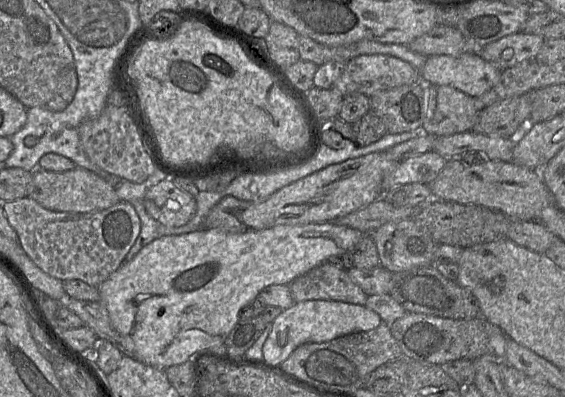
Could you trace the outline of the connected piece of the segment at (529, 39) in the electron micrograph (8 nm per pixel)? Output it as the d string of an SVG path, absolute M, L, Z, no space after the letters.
M518 32L484 46L480 55L504 71L525 60L534 60L543 43L542 36Z

